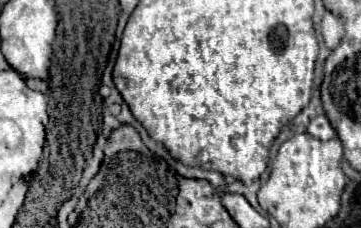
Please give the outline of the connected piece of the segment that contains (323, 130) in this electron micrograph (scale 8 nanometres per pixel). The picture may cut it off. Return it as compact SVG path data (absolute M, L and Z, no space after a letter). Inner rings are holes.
M317 115L317 117L309 123L307 133L311 133L315 139L321 139L321 141L329 141L329 139L337 137L337 133L335 133L335 129L331 127L327 115Z

